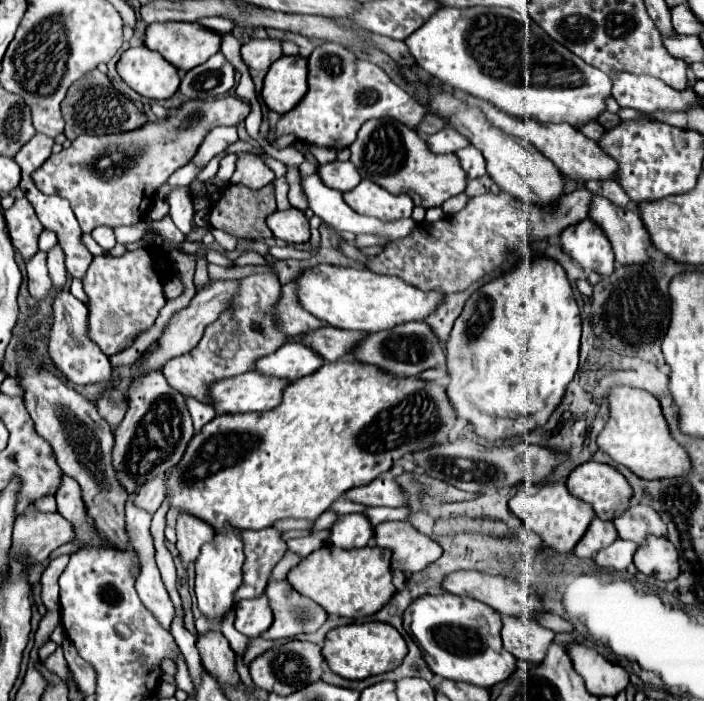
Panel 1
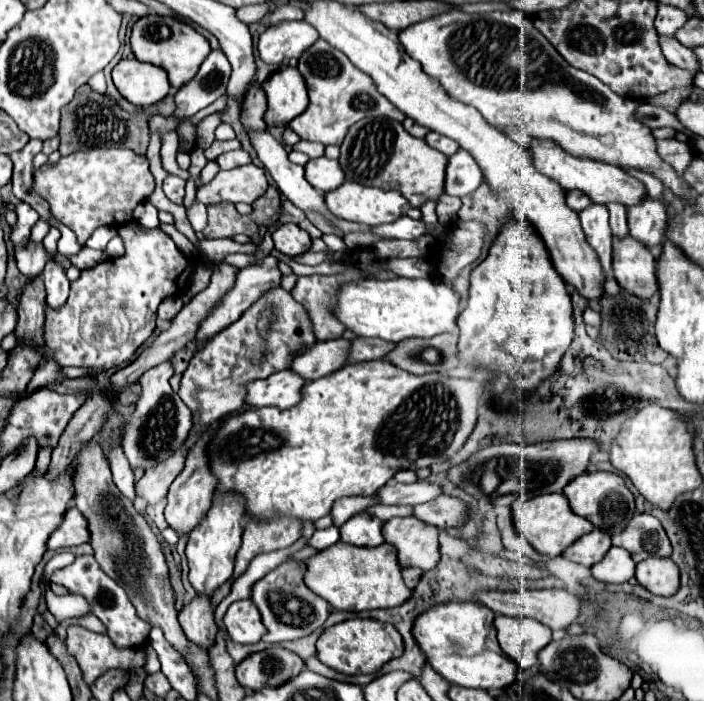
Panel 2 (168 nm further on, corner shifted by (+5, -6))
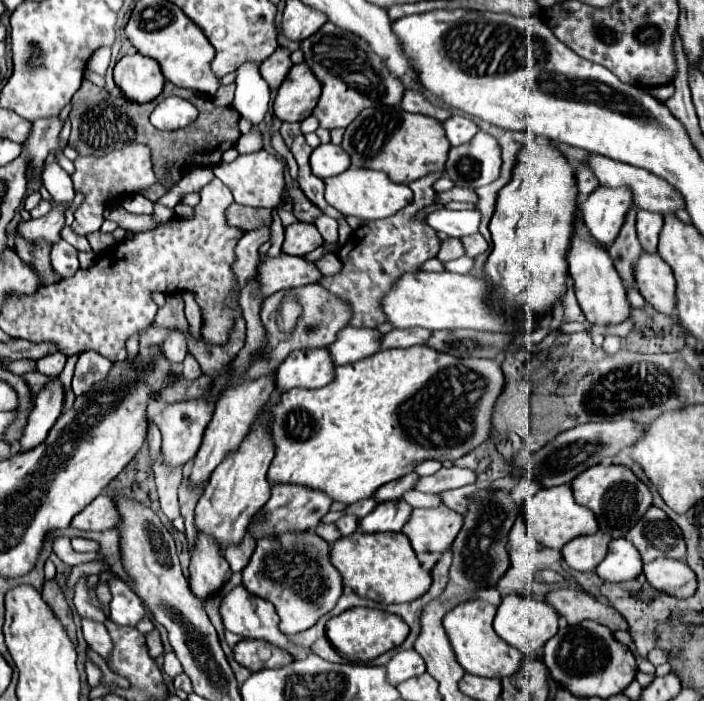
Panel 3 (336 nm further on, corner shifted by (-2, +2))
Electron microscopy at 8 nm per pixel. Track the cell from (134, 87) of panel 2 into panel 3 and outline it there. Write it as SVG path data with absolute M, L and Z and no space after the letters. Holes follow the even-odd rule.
M143 54L123 56L115 64L113 78L117 88L123 92L123 96L137 104L155 100L165 84L165 78L157 62Z

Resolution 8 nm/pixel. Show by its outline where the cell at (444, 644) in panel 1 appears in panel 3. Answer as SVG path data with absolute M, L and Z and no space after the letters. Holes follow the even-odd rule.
M469 600L469 602L459 604L453 610L449 610L443 618L443 626L453 644L457 662L465 668L465 672L471 672L475 676L503 678L503 676L513 674L523 660L523 654L519 654L519 650L515 650L513 646L509 646L495 634L493 626L491 626L495 610L497 608L485 600Z

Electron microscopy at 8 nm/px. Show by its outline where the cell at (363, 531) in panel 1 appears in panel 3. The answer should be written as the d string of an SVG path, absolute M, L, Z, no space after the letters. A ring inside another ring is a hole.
M405 500L381 502L369 516L359 520L363 532L399 532L411 518L413 508Z

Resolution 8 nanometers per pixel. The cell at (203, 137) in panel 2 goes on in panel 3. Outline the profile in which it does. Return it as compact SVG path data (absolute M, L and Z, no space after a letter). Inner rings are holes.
M235 84L221 86L221 88L217 90L217 94L215 94L215 104L219 104L219 106L231 106L233 92L235 92Z

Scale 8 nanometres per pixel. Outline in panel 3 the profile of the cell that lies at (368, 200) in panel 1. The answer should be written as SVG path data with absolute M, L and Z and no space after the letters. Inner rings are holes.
M349 168L339 176L331 176L325 182L325 198L327 202L339 210L343 216L355 216L361 220L379 220L397 214L413 200L413 192L407 184L395 184L387 178L387 174L367 168Z

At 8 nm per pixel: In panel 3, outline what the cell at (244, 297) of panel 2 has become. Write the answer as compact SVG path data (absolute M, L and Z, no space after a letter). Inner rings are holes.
M281 254L277 258L265 256L259 266L259 292L263 298L275 294L277 290L295 288L295 286L307 286L313 282L319 282L323 274L317 270L313 262L307 262L305 258L287 256Z

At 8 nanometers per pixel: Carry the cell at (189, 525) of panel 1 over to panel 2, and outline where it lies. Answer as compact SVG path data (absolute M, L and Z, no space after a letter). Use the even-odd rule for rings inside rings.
M212 424L212 428L202 436L200 442L196 442L196 446L190 450L188 458L186 458L186 466L184 470L178 474L178 478L172 482L170 492L168 492L168 506L166 506L166 522L168 526L180 536L180 538L188 538L190 532L202 522L202 518L206 516L206 512L212 506L212 490L216 486L216 478L212 478L212 474L208 474L208 462L204 462L204 442L208 442L208 438L212 438L212 430L216 428L216 424Z

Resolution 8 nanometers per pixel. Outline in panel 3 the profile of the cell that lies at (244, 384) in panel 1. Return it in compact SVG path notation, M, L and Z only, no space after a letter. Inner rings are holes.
M327 348L295 350L277 368L277 388L321 388L335 378L335 364Z

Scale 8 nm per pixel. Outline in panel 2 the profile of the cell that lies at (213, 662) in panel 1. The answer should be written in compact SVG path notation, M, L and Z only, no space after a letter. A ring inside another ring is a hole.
M194 598L184 610L178 614L178 622L190 642L208 652L214 642L218 628L214 624L214 608L206 598Z

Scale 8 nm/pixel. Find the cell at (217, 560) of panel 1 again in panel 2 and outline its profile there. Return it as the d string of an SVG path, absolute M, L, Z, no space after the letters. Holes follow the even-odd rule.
M224 498L224 502L212 502L212 508L204 516L204 522L196 526L190 534L186 546L186 558L190 566L190 584L196 590L196 596L210 598L230 576L234 570L236 552L240 550L240 536L244 524L244 510L240 510L240 502L236 498Z

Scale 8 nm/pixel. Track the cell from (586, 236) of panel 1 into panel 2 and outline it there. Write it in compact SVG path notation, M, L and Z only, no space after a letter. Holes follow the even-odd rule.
M592 204L592 206L588 206L588 210L582 210L580 224L584 230L586 242L598 254L604 274L608 274L612 270L612 232L608 226L606 206Z

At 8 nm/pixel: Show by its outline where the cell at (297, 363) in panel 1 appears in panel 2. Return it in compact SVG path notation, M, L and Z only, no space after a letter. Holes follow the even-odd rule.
M326 340L326 342L316 342L302 354L296 354L290 370L298 374L304 380L318 380L338 368L342 368L344 362L344 350L348 348L348 340Z

